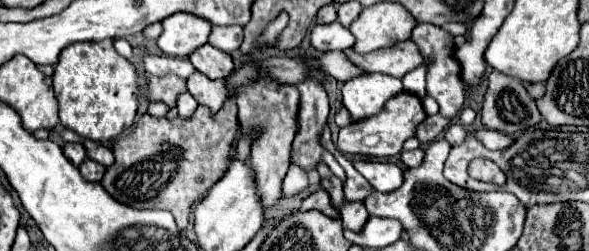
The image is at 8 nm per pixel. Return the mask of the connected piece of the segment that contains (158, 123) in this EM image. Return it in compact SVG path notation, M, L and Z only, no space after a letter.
M246 63L240 71L232 73L228 77L228 89L230 89L230 97L226 99L224 107L212 115L206 107L198 107L198 115L194 115L192 119L166 119L166 117L150 117L148 113L144 113L138 123L134 125L132 133L126 137L120 137L114 141L112 151L116 157L116 163L110 165L100 181L100 185L118 201L124 203L128 207L134 209L166 209L174 215L176 225L180 227L180 231L186 229L188 225L188 213L192 209L192 205L196 201L200 201L202 197L206 197L208 189L226 173L228 165L230 165L230 151L232 151L232 143L236 139L238 133L238 107L234 101L234 87L238 89L240 85L244 85L246 81L254 79L258 71L254 71L254 63Z

